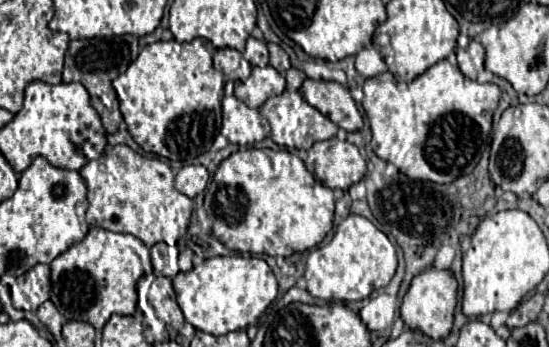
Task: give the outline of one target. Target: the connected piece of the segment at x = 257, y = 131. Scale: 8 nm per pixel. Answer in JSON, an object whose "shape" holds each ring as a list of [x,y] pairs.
{"shape":[[[225,97],[221,133],[229,139],[229,143],[251,147],[269,135],[269,123],[257,109],[247,107],[235,97]]]}

